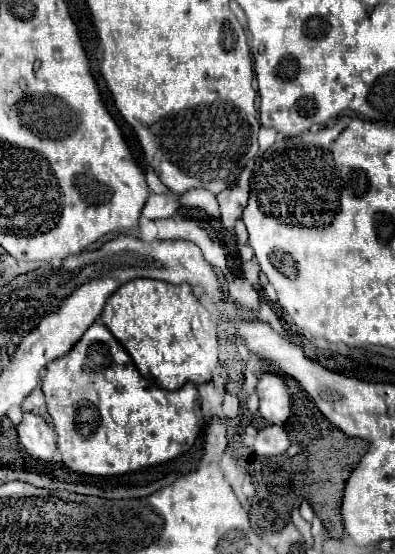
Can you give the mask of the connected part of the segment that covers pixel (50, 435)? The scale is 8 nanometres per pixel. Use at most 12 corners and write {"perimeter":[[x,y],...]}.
{"perimeter":[[34,413],[18,425],[22,449],[52,461],[56,439],[50,425]]}

